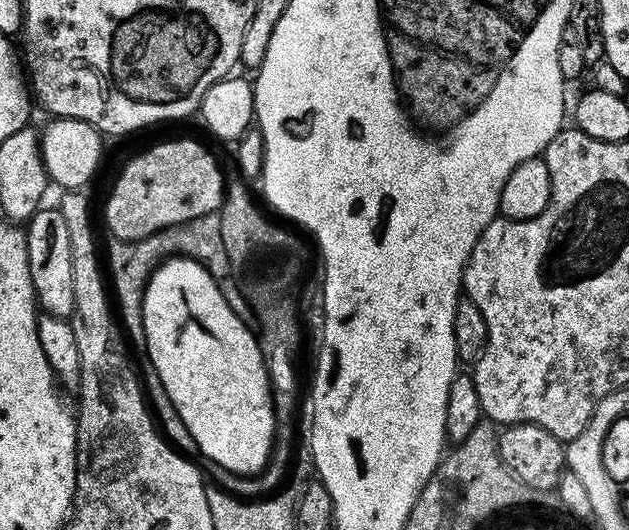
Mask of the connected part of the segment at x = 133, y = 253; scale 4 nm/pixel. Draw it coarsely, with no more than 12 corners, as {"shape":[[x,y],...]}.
{"shape":[[218,211],[144,239],[112,238],[117,315],[147,346],[143,294],[163,260],[196,259],[215,278],[233,313],[256,322],[231,276]]}

